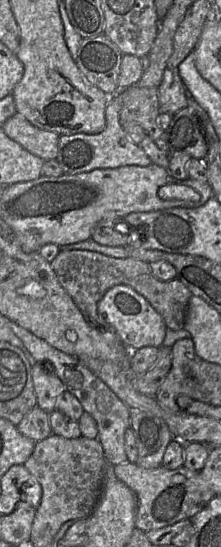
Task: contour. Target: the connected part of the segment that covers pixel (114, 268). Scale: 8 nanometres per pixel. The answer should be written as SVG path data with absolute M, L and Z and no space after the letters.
M61 248L50 265L60 285L72 298L86 322L97 330L111 331L116 335L109 324L98 314L99 301L110 288L116 285L130 286L146 298L162 316L168 329L178 331L184 328L187 307L192 296L190 290L178 278L170 281L157 279L146 262L132 257L118 259L98 252Z

